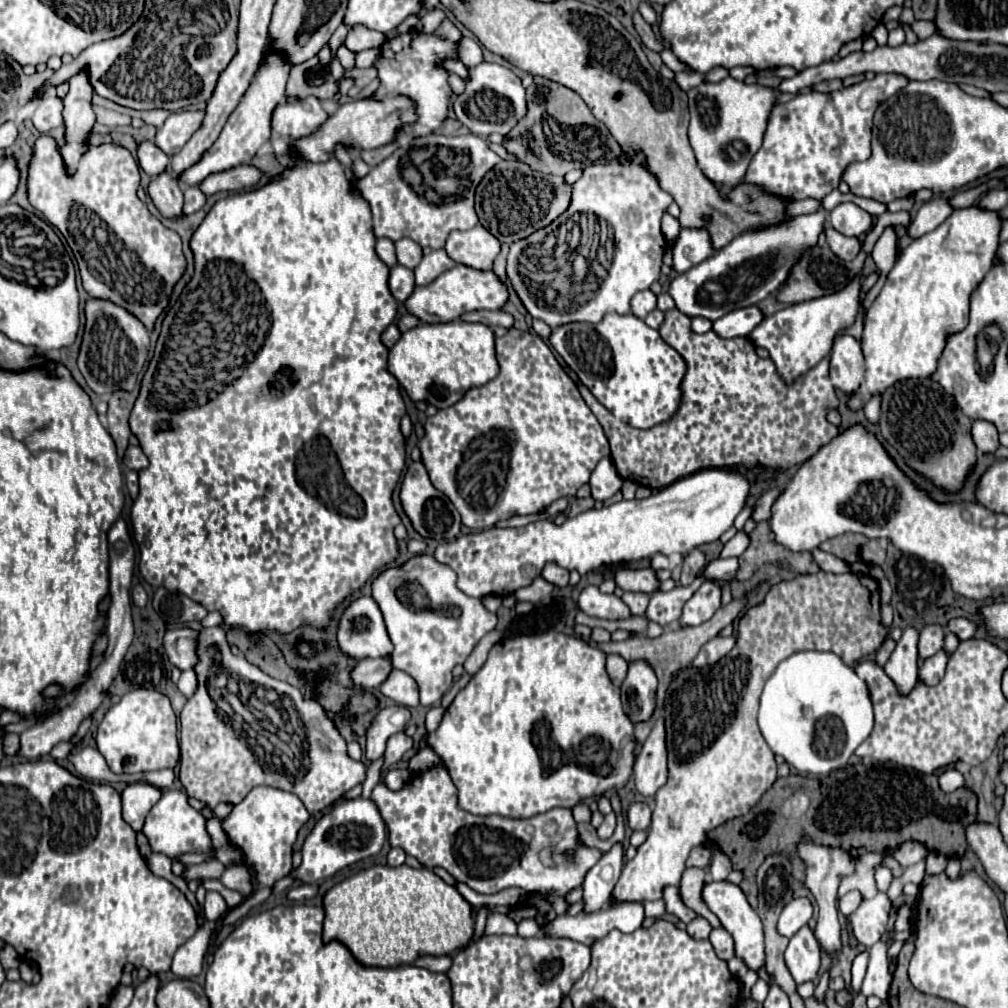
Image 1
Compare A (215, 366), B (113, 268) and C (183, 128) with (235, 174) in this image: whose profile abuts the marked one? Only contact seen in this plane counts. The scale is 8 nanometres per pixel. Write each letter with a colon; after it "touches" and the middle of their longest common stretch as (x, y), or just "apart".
A: touches (245, 189)
B: apart
C: apart

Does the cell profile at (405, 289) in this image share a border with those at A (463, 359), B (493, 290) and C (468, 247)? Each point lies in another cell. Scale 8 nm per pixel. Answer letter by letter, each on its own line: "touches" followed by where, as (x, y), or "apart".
A: apart
B: touches (410, 294)
C: apart

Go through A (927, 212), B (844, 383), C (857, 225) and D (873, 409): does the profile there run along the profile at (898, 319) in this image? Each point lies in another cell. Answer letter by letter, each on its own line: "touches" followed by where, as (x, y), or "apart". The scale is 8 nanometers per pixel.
A: touches (934, 228)
B: touches (863, 371)
C: apart
D: touches (870, 398)

